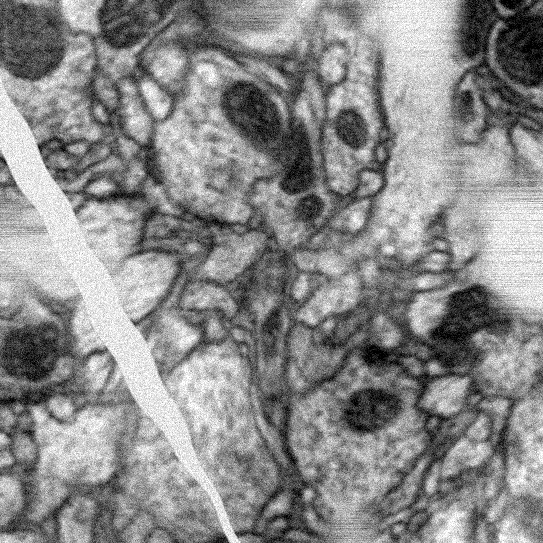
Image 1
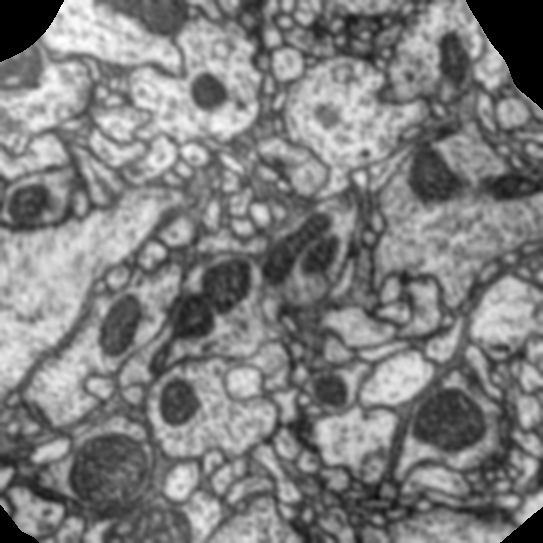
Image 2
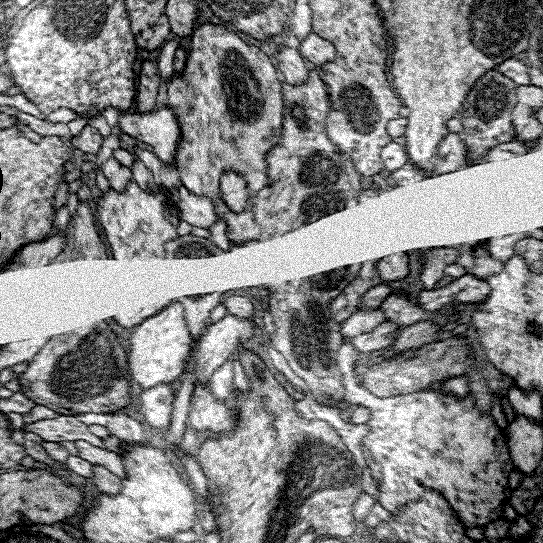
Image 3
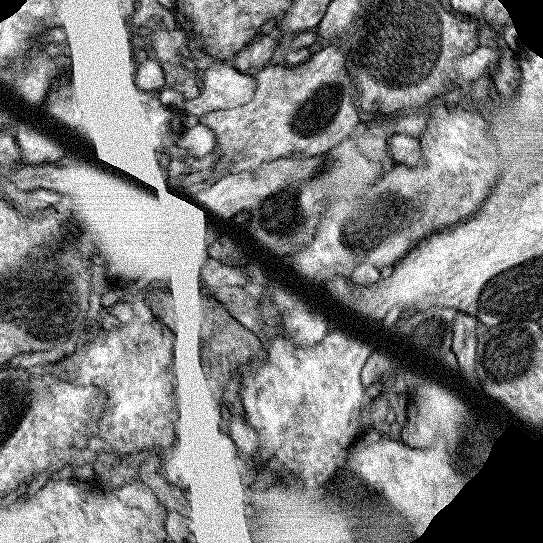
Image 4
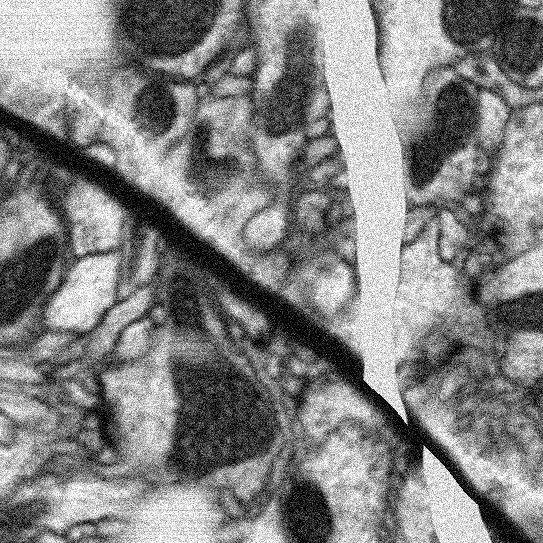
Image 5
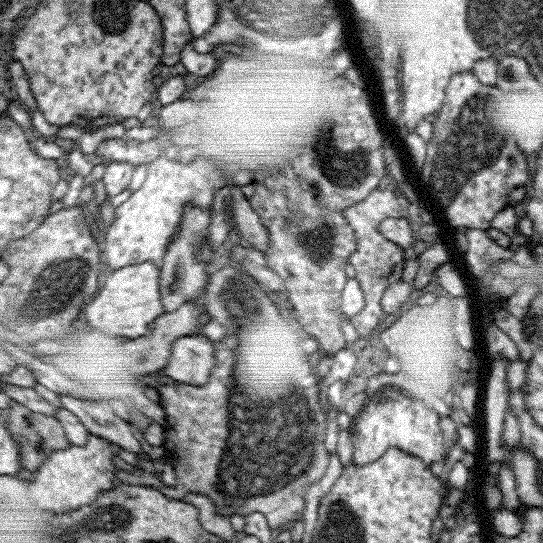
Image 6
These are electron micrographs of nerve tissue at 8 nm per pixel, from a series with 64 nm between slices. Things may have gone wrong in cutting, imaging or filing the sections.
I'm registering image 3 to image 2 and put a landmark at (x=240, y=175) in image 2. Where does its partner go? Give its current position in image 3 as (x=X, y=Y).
(x=424, y=316)

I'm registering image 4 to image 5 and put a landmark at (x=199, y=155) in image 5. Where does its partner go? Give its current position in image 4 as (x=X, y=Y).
(x=297, y=184)

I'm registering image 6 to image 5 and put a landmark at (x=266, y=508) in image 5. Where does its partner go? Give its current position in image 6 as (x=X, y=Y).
(x=300, y=538)

